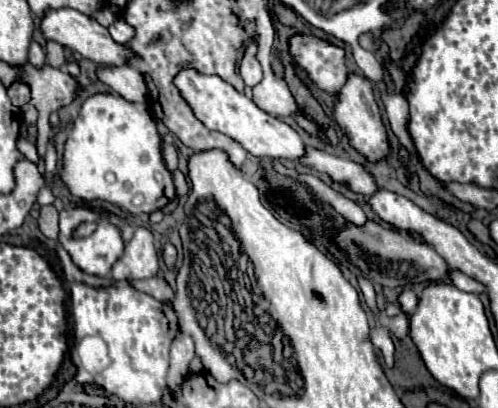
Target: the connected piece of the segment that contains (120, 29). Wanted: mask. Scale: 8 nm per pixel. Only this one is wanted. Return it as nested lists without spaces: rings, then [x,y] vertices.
[[[117,18],[111,26],[109,26],[109,34],[111,38],[115,38],[115,42],[119,44],[127,44],[131,38],[133,38],[133,28],[123,20],[123,18]]]

